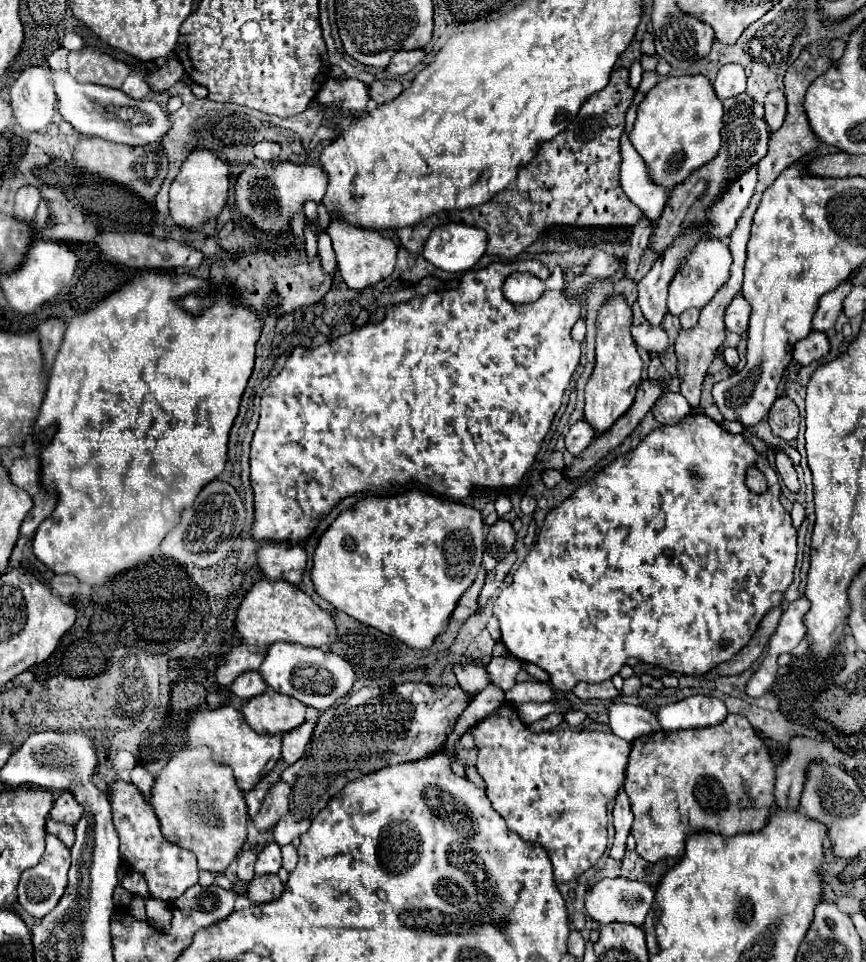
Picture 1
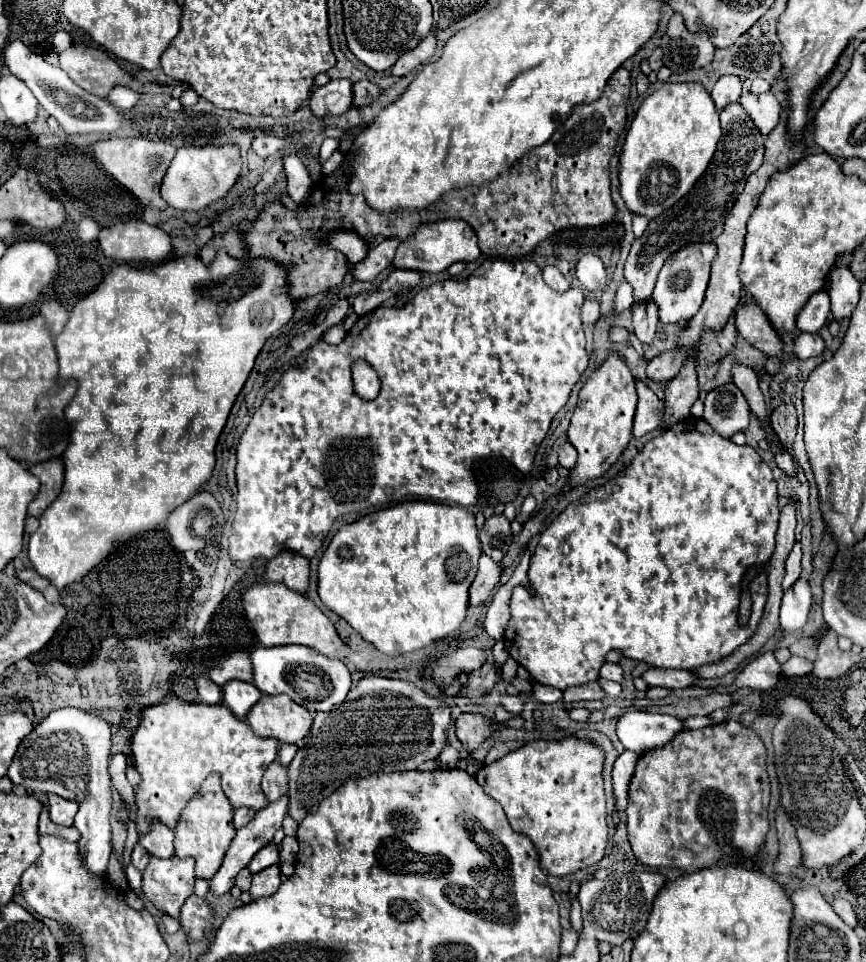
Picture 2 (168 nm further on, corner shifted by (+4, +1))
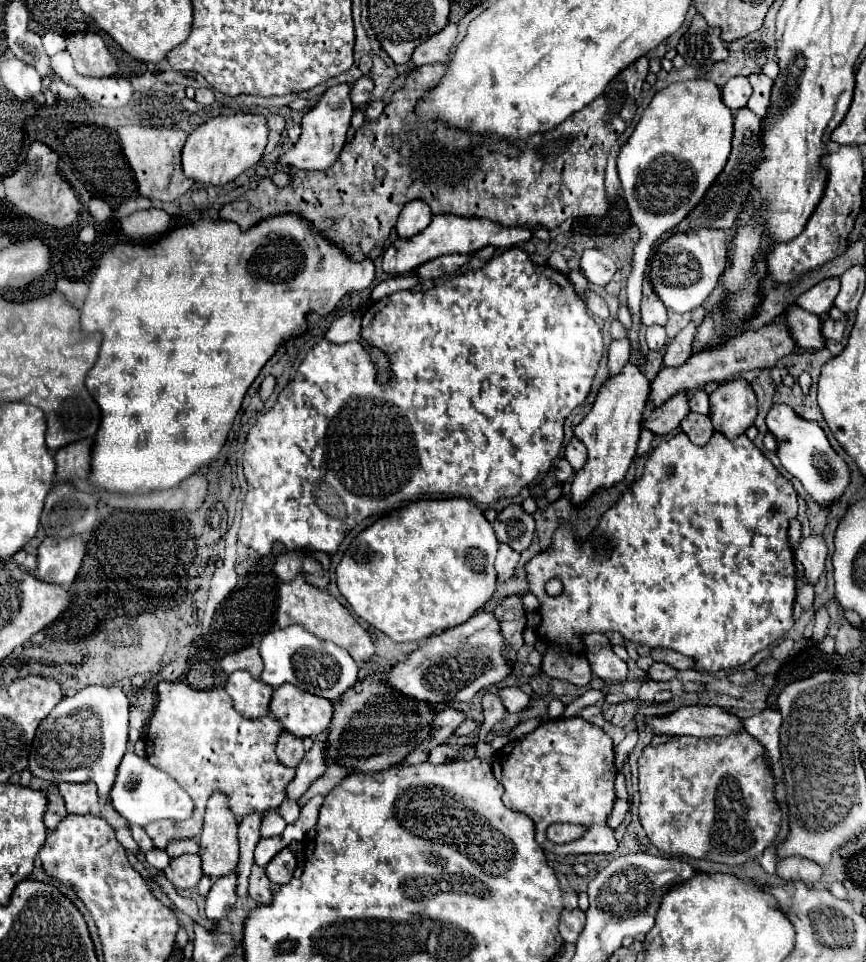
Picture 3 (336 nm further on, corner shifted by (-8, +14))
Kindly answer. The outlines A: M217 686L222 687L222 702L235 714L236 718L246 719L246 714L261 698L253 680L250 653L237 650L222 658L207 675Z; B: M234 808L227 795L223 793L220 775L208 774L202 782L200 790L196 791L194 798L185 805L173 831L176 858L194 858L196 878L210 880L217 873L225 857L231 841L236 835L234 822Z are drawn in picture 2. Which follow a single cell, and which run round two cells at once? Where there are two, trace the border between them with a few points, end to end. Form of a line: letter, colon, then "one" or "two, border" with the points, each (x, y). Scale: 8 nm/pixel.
A: two, border (251, 682), (243, 679), (230, 679), (221, 686)
B: one

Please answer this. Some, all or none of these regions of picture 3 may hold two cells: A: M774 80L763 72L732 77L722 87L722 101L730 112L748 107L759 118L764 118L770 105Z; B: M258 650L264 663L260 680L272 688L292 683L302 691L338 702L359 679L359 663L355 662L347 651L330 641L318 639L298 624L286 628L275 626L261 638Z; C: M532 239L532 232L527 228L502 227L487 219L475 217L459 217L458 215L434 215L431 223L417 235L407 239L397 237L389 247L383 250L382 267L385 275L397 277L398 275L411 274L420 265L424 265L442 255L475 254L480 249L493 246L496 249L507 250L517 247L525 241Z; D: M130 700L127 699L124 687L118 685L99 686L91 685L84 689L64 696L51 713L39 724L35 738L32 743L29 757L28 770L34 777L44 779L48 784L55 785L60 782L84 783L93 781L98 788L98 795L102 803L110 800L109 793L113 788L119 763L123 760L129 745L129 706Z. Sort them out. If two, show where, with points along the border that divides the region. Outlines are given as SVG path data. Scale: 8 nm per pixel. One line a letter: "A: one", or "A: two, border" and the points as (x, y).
A: two, border (747, 76), (746, 79), (750, 85), (751, 94), (746, 106)
B: one
C: one
D: one

